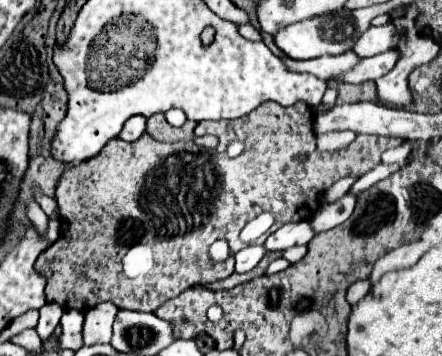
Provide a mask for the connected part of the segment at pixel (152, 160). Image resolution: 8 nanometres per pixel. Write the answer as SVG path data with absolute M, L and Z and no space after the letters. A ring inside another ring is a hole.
M265 102L261 104L257 110L253 110L253 114L247 114L245 118L237 118L233 122L197 122L195 126L195 138L199 136L205 136L205 134L215 134L219 138L219 146L215 150L207 150L207 148L199 148L193 140L189 142L173 142L173 144L165 144L165 142L159 142L159 140L153 140L149 134L143 134L139 140L135 142L125 142L121 138L113 138L109 144L105 144L105 148L81 162L81 164L75 164L73 168L69 168L61 178L59 178L59 184L57 184L57 192L55 192L55 198L57 198L57 204L59 204L59 210L61 210L61 236L65 240L59 240L43 250L35 262L35 270L47 278L47 286L45 286L45 296L47 296L47 302L57 302L59 306L63 308L75 308L75 310L89 310L93 308L95 304L99 302L113 302L117 308L125 308L125 310L141 310L141 312L153 312L157 310L163 302L179 296L183 290L187 288L193 288L193 286L203 286L203 284L209 284L209 282L215 282L215 280L221 280L221 278L227 278L233 274L233 266L235 266L235 254L239 250L243 250L248 244L243 244L239 240L239 232L241 228L245 226L247 220L255 218L257 214L261 212L273 212L275 214L275 224L273 228L269 228L265 234L261 234L253 244L262 244L271 232L275 232L277 228L281 228L283 224L289 224L289 222L301 222L301 220L309 220L313 214L317 214L317 210L321 208L321 194L333 184L337 182L339 178L345 178L345 176L363 176L365 172L373 170L373 162L375 166L379 164L379 156L387 150L387 148L393 148L393 146L399 146L403 140L399 138L383 138L383 136L357 136L345 150L337 150L333 154L325 152L315 152L315 130L313 130L313 110L309 104L305 102L297 102L297 106L281 106L277 102ZM231 140L239 140L245 144L245 150L237 156L237 158L229 158L225 148ZM297 154L307 154L307 160L305 162L297 162L295 156ZM219 238L225 238L231 246L231 256L221 262L221 264L215 264L211 262L211 258L207 256L207 250L209 250L209 244L219 240Z

